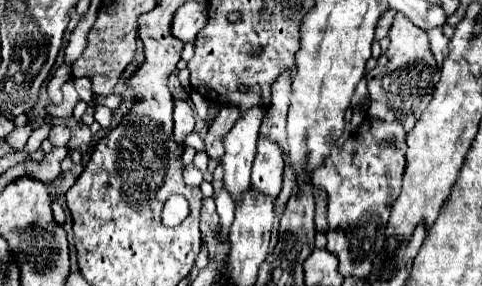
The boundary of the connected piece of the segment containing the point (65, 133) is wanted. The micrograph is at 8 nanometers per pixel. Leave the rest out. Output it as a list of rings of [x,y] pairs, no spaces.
[[[57,125],[57,127],[53,127],[51,133],[49,133],[49,141],[51,141],[55,147],[67,145],[69,139],[71,139],[71,129],[69,129],[67,125]]]

